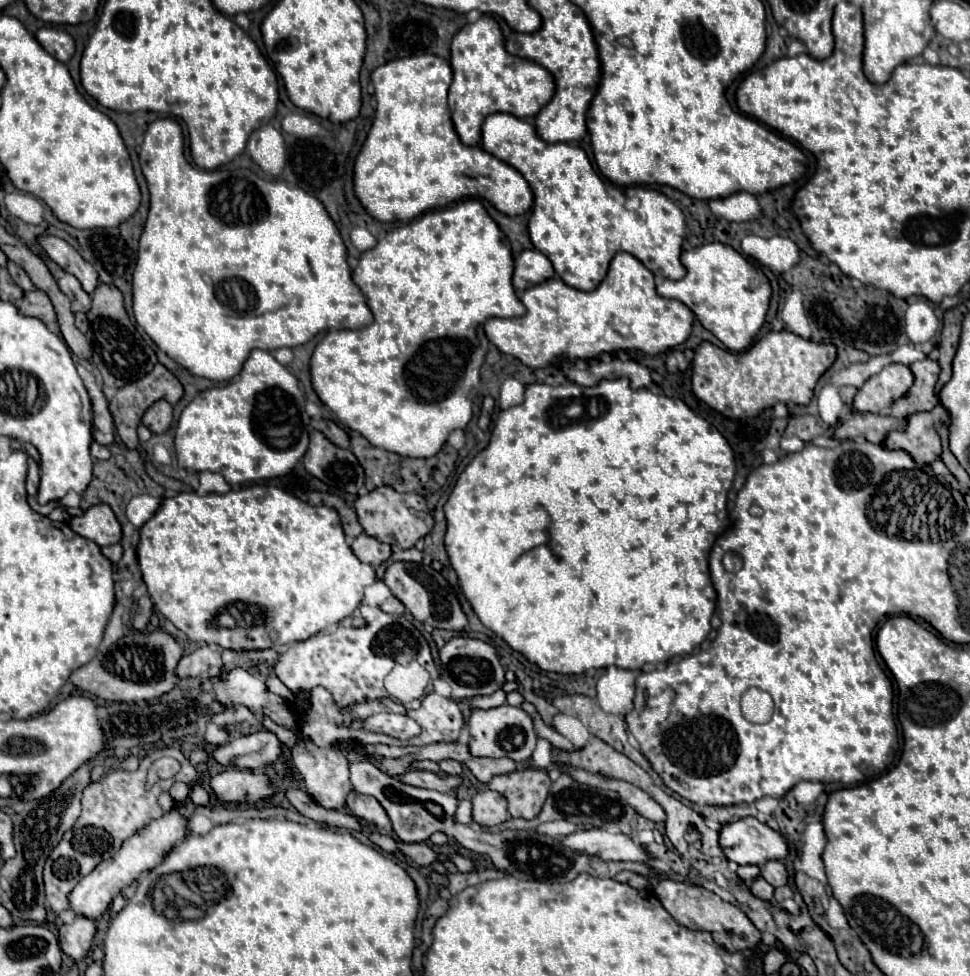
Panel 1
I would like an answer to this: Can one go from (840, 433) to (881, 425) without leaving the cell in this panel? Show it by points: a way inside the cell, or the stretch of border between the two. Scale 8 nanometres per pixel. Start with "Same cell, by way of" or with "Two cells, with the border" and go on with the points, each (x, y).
Same cell, by way of (861, 429)

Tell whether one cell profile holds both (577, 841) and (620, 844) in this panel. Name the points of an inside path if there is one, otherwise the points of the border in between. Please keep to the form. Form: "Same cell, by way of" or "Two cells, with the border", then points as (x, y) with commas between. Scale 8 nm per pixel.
Same cell, by way of (598, 839)

